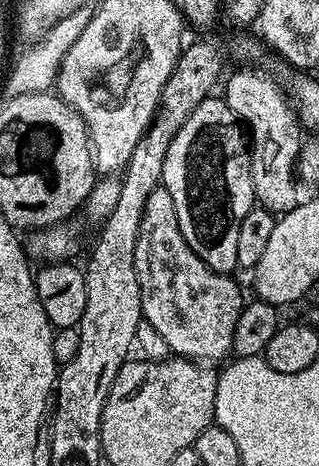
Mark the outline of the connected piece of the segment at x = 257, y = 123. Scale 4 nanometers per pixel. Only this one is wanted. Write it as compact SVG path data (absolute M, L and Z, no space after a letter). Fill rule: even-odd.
M240 67L223 86L222 100L236 113L250 134L252 178L257 202L271 213L289 213L302 200L298 184L298 162L302 148L302 126L296 110L275 76L267 77L256 67Z

